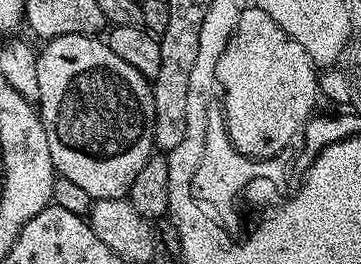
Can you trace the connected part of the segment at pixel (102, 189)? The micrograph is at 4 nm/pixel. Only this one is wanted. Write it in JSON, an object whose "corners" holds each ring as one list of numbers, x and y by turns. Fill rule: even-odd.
{"corners":[[71,34,70,36,58,36,43,43,44,51,41,49,38,54,38,81,40,99,38,101,38,113,42,124,46,128,46,140,50,140,50,160,56,169,57,175,66,180,78,184,94,200,97,198,127,198,130,192,130,184,138,177,138,171,142,164,151,158,154,153,154,96,152,95,152,84,145,78,142,72,132,67,122,57,115,55,109,48,107,41,90,34]]}

